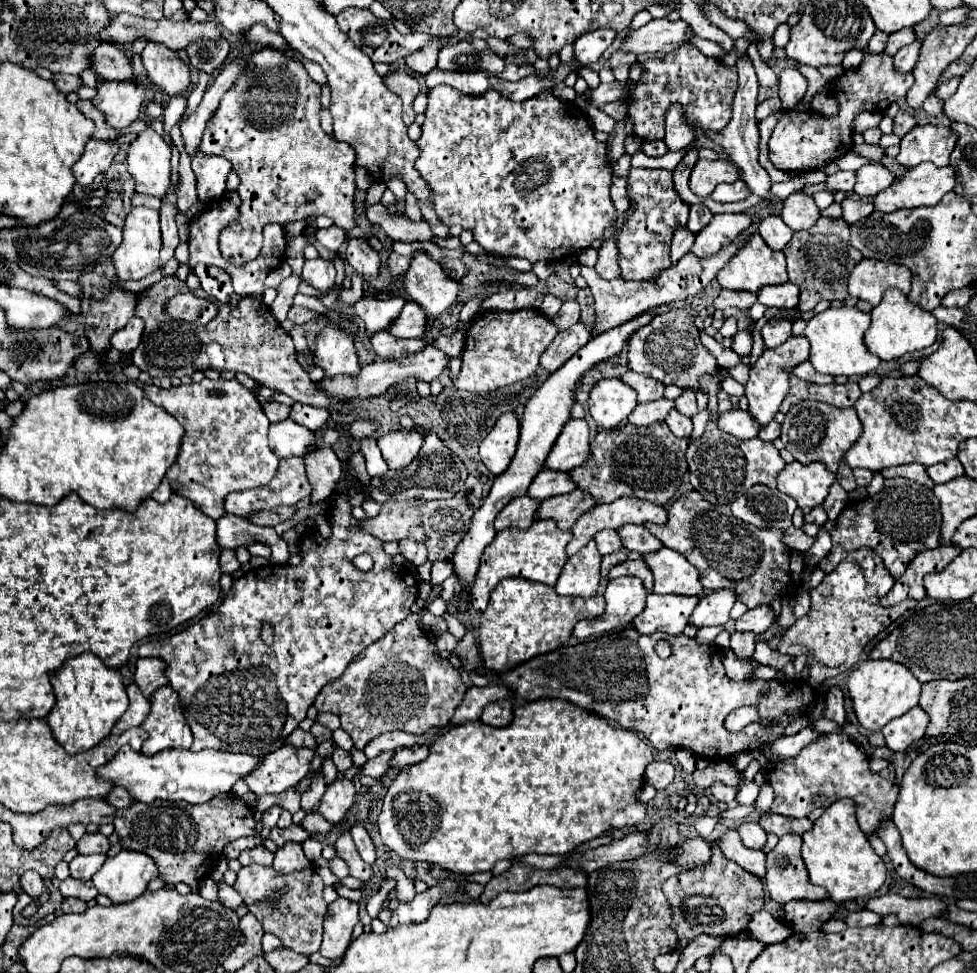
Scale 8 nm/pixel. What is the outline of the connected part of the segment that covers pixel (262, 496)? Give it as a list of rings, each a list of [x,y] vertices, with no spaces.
[[[291,456],[279,462],[275,480],[253,490],[231,492],[225,498],[225,510],[229,514],[245,516],[253,510],[269,510],[275,506],[293,506],[303,498],[311,496],[311,484],[305,474],[305,458]]]

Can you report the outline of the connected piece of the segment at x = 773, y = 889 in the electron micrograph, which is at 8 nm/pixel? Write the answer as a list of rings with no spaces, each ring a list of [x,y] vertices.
[[[785,834],[779,844],[767,854],[767,890],[777,904],[787,904],[789,900],[823,900],[827,890],[811,884],[807,868],[801,860],[801,836]]]

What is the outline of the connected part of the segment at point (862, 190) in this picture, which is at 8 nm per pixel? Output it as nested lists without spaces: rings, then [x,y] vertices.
[[[865,164],[857,170],[857,182],[853,192],[857,196],[875,196],[893,184],[893,174],[879,164]]]

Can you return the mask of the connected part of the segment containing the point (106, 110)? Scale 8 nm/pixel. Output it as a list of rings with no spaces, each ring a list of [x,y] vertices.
[[[103,80],[97,86],[97,96],[91,102],[97,106],[97,110],[103,112],[109,126],[113,126],[115,130],[123,130],[139,118],[143,100],[145,90],[139,84]]]

